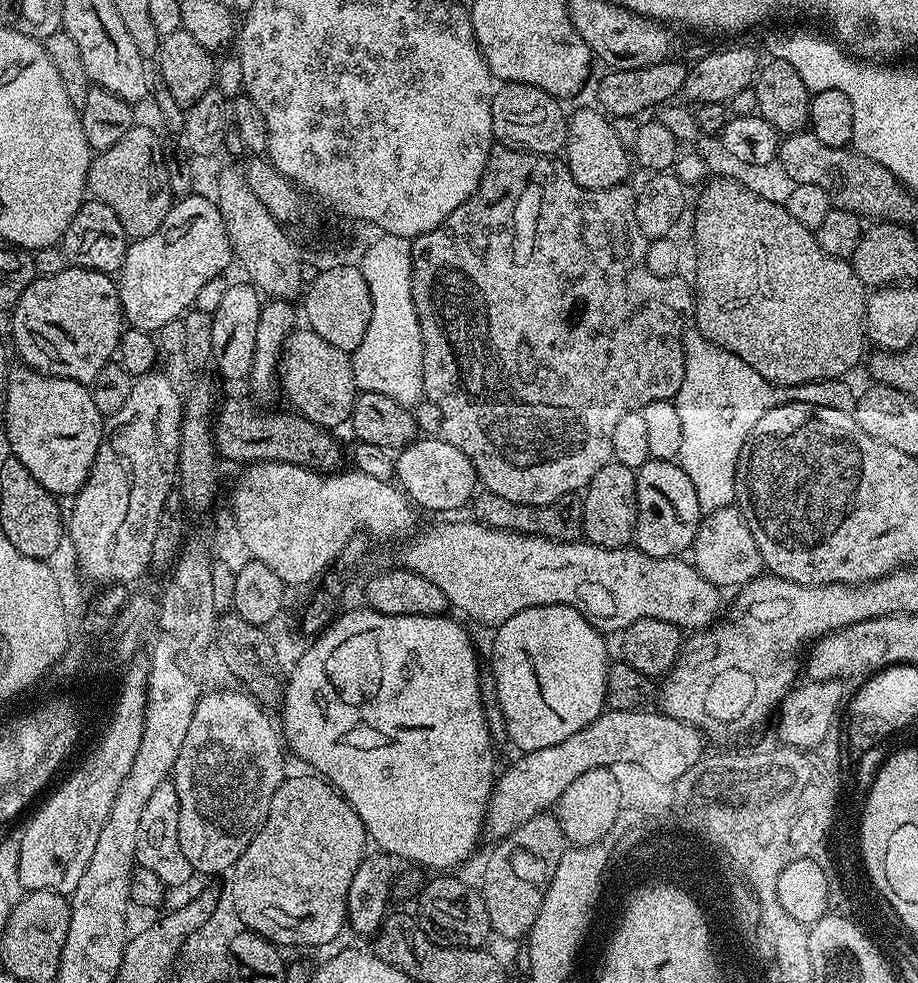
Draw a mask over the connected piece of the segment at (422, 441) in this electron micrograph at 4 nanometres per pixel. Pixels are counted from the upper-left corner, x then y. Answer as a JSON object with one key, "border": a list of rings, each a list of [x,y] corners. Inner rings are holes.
{"border":[[[417,438],[405,448],[399,449],[394,456],[396,462],[395,479],[405,496],[417,509],[425,508],[428,512],[452,512],[469,503],[478,491],[476,471],[458,450],[458,446],[450,446],[443,438]]]}

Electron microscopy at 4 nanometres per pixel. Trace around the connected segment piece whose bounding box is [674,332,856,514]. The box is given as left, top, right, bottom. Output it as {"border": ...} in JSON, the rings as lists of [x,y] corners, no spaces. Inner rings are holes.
{"border":[[[700,332],[684,334],[684,377],[674,401],[678,418],[682,418],[682,450],[678,462],[686,470],[694,490],[698,493],[701,513],[729,507],[736,499],[736,467],[740,451],[748,436],[758,426],[762,414],[779,404],[817,404],[834,410],[852,412],[856,396],[843,379],[823,380],[817,384],[803,384],[793,388],[778,388],[766,382],[758,370],[746,366],[742,358],[714,346]]]}

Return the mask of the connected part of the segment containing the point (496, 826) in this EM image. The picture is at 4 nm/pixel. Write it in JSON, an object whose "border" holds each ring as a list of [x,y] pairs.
{"border":[[[605,710],[592,724],[586,725],[578,734],[570,734],[566,742],[558,746],[546,746],[546,750],[523,753],[508,769],[499,773],[492,787],[492,802],[488,806],[488,818],[484,821],[484,832],[500,842],[520,829],[536,808],[544,807],[553,797],[559,796],[561,788],[585,768],[594,764],[608,763],[615,757],[624,760],[643,761],[648,768],[660,768],[664,780],[672,780],[684,769],[689,769],[706,752],[705,737],[699,728],[681,720],[665,716],[663,711],[641,710],[638,712],[614,712]]]}

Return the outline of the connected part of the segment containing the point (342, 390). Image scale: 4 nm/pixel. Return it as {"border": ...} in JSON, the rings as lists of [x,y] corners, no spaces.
{"border":[[[307,326],[293,331],[284,343],[278,369],[278,384],[279,387],[284,387],[289,402],[293,404],[291,407],[319,428],[336,430],[339,424],[347,425],[352,419],[352,407],[358,389],[351,355],[338,350],[338,346],[330,346],[326,338],[318,338],[318,334],[314,334]]]}

